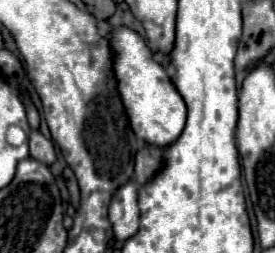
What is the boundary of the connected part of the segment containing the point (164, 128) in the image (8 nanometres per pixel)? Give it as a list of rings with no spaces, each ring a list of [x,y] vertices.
[[[124,27],[116,29],[114,37],[110,39],[110,45],[116,53],[114,71],[118,79],[118,91],[126,105],[132,131],[136,133],[138,139],[150,145],[156,147],[172,145],[186,125],[186,103],[182,101],[182,95],[174,87],[172,77],[164,71],[160,63],[152,61],[150,49],[136,31]]]

